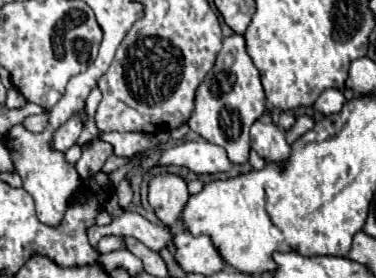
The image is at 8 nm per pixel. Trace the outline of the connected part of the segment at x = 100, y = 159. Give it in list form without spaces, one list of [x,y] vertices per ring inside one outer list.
[[[91,140],[89,144],[83,146],[83,154],[79,158],[79,162],[75,164],[75,170],[79,174],[81,180],[85,178],[93,178],[93,174],[99,174],[105,160],[113,154],[113,146],[101,140]]]

